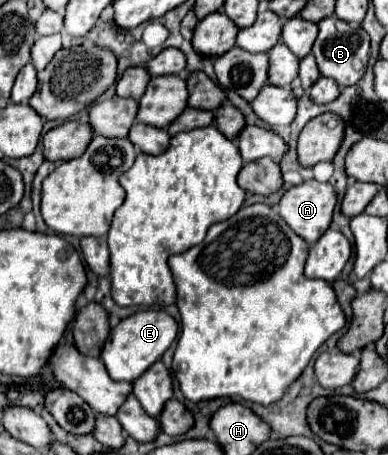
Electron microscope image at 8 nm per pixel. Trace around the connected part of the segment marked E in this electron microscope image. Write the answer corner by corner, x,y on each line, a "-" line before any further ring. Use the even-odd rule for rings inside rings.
143,310
123,318
115,328
111,328
111,334
101,350
101,360
107,374
117,382
137,380
171,346
177,336
177,328
177,322
163,310

